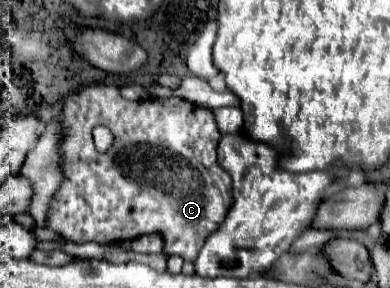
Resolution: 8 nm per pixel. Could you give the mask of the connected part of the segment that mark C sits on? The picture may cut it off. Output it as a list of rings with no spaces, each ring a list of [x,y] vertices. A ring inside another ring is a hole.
[[[92,84],[92,86],[86,86],[84,90],[80,92],[74,92],[74,94],[68,94],[66,96],[66,102],[64,102],[64,112],[62,112],[62,122],[64,122],[64,134],[66,138],[62,140],[62,168],[64,168],[64,184],[60,186],[60,190],[56,192],[54,200],[52,200],[52,210],[50,210],[50,216],[48,216],[48,226],[56,232],[60,232],[62,236],[66,236],[70,242],[98,242],[98,244],[106,244],[106,242],[116,242],[116,240],[134,240],[142,234],[162,234],[164,240],[166,240],[166,246],[164,246],[164,252],[168,256],[172,254],[180,254],[186,262],[194,262],[200,248],[204,246],[204,240],[224,222],[226,218],[226,212],[230,210],[232,206],[232,182],[230,182],[230,174],[226,170],[222,170],[218,166],[218,160],[216,160],[216,146],[218,146],[218,140],[220,140],[220,130],[216,126],[216,120],[214,120],[214,112],[210,108],[202,108],[202,106],[196,106],[184,98],[146,98],[146,100],[140,100],[140,102],[132,102],[132,100],[124,100],[118,92],[116,86],[106,86],[106,84]],[[94,126],[110,126],[110,132],[114,134],[114,144],[108,152],[104,154],[118,154],[118,162],[114,162],[114,168],[112,168],[112,186],[100,186],[98,180],[94,178],[96,176],[96,168],[88,166],[86,160],[94,158],[96,154],[100,154],[96,148],[94,148],[94,142],[92,142],[92,128]],[[204,156],[210,156],[210,160],[206,162]]]

